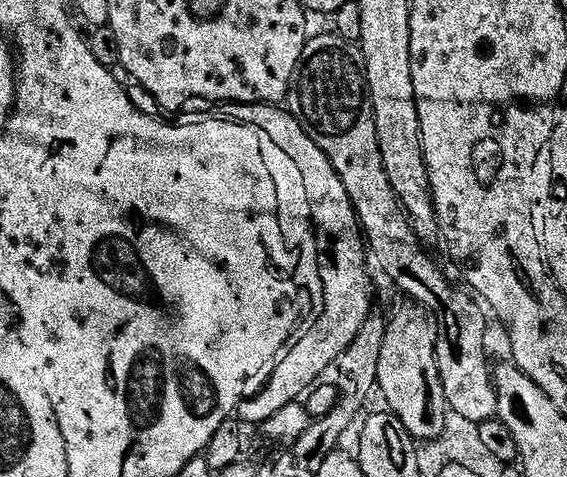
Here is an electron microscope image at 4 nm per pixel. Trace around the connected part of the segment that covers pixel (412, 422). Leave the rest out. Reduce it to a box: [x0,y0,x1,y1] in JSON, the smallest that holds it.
[377,301,447,441]

